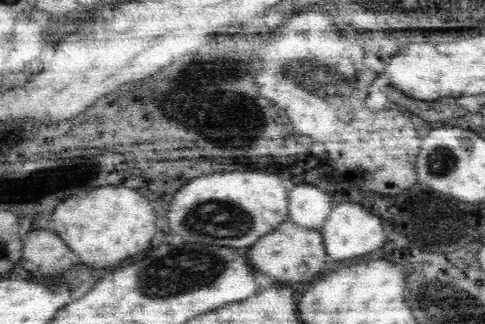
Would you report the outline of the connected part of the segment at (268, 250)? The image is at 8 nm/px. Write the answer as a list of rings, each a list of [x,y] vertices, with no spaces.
[[[287,220],[269,233],[246,250],[248,264],[253,269],[278,278],[280,282],[305,282],[322,270],[324,260],[328,257],[324,238],[318,229],[303,228]]]

